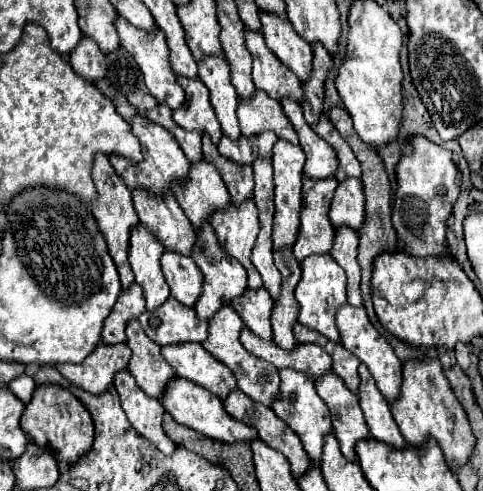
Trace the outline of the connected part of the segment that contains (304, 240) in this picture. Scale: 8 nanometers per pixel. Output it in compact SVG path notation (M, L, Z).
M303 176L303 208L299 236L293 246L293 254L299 264L313 254L329 254L335 242L335 228L329 222L329 204L337 188L333 178L311 180Z

